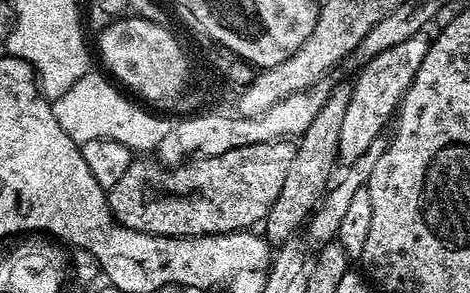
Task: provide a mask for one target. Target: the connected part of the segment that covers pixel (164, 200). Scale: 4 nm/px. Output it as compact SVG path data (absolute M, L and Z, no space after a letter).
M289 139L251 143L235 147L223 155L194 159L170 169L153 159L134 159L123 179L107 190L109 209L113 219L123 227L160 237L214 237L217 233L249 231L264 222L265 216L279 199L279 191L283 191L283 179L287 179L287 171L291 168L294 148L294 142Z

